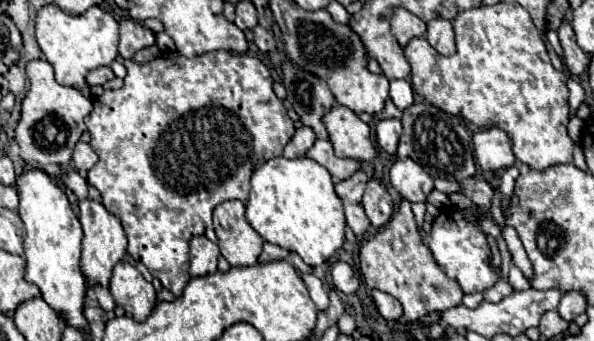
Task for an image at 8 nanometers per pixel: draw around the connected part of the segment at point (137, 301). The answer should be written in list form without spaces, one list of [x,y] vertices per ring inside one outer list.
[[[128,261],[114,265],[110,277],[110,293],[116,305],[124,307],[126,313],[136,321],[144,321],[156,305],[156,291],[152,283],[148,283]]]

